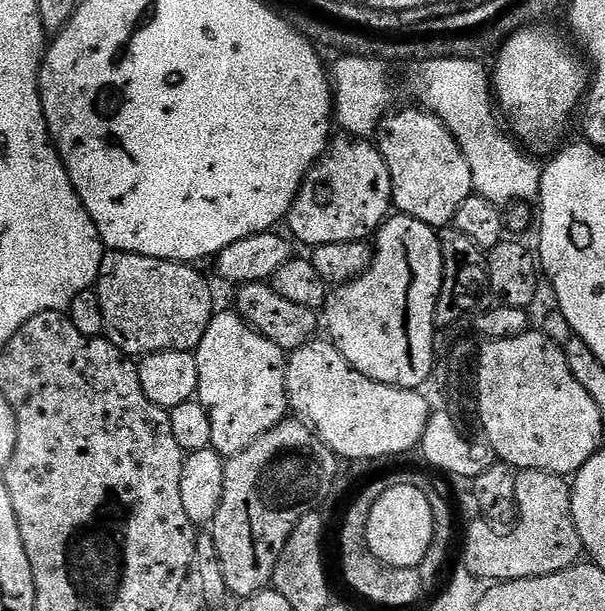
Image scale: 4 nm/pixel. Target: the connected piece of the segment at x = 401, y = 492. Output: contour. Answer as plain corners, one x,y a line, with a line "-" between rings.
399,483
388,486
385,493
373,505
365,528
367,547
375,558
386,567
418,568
425,553
429,553
435,536
433,509
429,497
425,497
422,486
411,483

